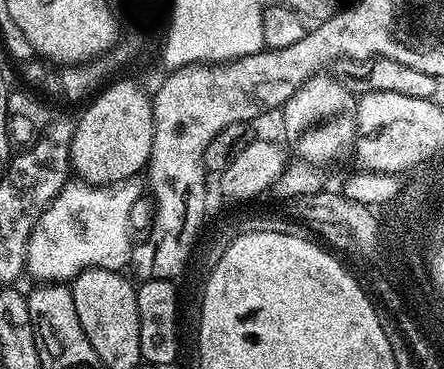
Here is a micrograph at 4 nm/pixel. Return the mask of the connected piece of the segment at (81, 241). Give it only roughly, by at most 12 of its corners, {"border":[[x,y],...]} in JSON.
{"border":[[69,179],[36,219],[27,271],[129,267],[139,179]]}

